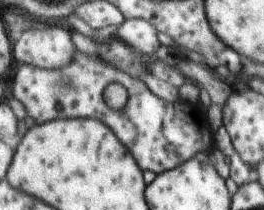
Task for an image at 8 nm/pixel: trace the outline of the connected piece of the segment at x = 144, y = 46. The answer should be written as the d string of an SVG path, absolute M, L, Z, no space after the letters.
M128 18L119 27L117 37L148 57L154 57L161 45L157 27L142 18Z

